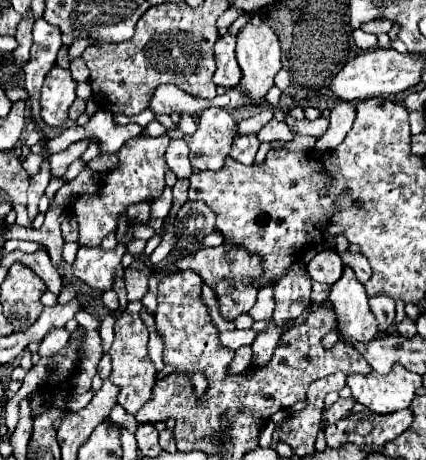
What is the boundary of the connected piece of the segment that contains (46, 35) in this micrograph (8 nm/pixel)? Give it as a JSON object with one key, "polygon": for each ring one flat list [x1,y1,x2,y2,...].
{"polygon":[[43,17,35,21,33,27,33,45,31,45,31,59,23,67,25,83,31,101,31,113,39,119,39,93,43,87,43,79,47,71,55,65,57,51,61,47,61,31,55,25,49,25]]}

